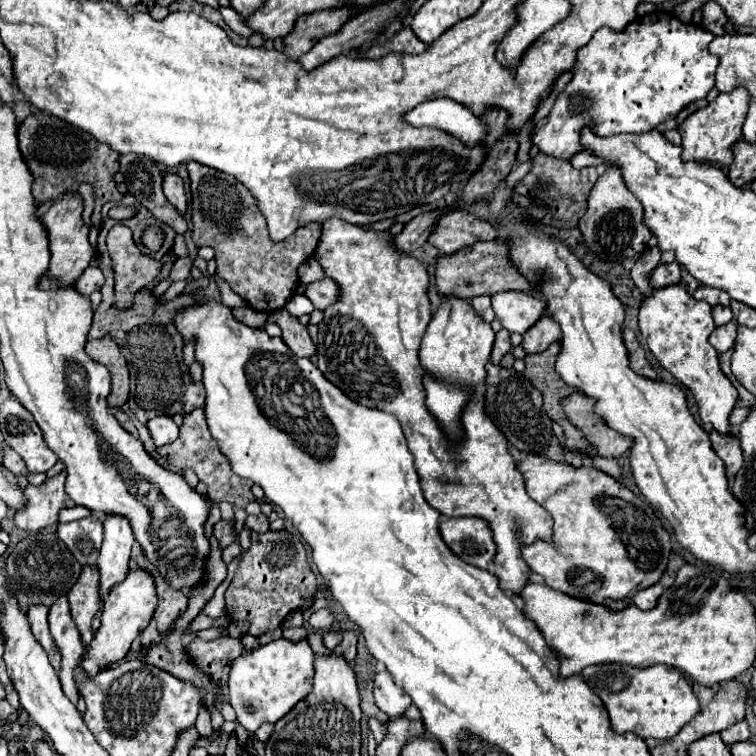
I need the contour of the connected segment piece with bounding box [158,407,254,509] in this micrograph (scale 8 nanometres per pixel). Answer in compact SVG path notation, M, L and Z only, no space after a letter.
M194 409L192 413L184 415L184 425L180 427L180 437L172 443L172 445L164 445L164 447L158 447L158 453L162 459L168 461L170 467L174 469L194 469L194 473L198 475L200 481L204 481L208 485L208 497L214 501L214 503L222 503L222 501L228 501L236 507L246 507L250 501L254 501L254 495L250 491L252 487L252 481L248 479L242 479L238 477L232 469L230 469L230 463L228 459L220 453L214 437L210 435L210 429L206 425L206 413L204 409Z

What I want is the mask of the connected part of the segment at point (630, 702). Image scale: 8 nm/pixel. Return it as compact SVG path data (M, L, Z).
M590 665L582 671L582 677L604 701L612 729L616 733L636 733L642 739L672 739L684 723L688 723L696 711L700 711L698 697L676 667L648 667L636 669L628 665Z

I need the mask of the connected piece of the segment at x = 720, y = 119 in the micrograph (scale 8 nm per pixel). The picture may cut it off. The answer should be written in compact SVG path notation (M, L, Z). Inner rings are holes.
M736 87L730 93L720 93L708 107L694 111L680 127L682 135L682 157L684 161L706 161L706 163L716 163L722 167L728 167L734 161L732 155L732 143L742 137L742 123L748 111L748 101L750 95L744 91L744 87Z

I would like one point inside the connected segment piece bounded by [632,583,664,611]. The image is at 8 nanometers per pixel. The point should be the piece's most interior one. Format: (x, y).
(647, 598)

